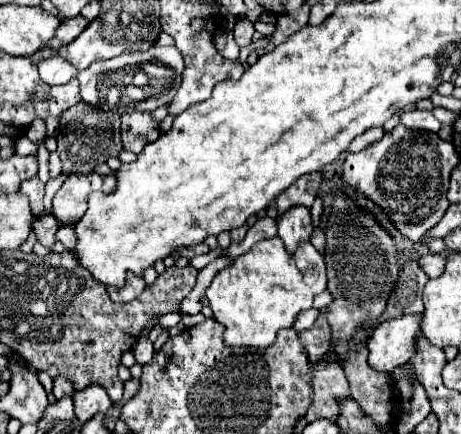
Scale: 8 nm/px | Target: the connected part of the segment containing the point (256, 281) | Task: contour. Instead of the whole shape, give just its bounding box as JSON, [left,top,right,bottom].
[205,236,327,348]

